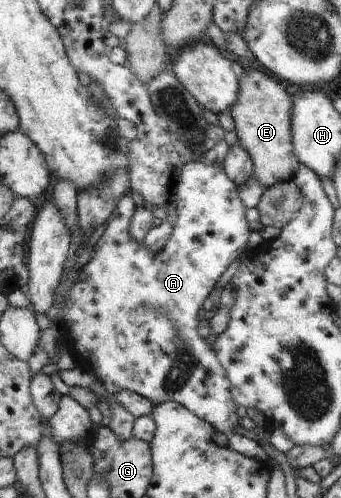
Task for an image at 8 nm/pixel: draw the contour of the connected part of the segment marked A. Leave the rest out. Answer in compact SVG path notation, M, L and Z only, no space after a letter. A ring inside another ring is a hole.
M193 162L184 163L179 171L178 181L175 185L175 199L176 199L176 214L177 217L174 221L171 235L167 239L167 243L163 245L161 251L157 253L149 253L149 246L145 243L137 241L137 237L133 237L130 232L129 220L135 213L137 204L133 201L133 195L125 195L123 199L120 199L121 203L117 206L114 211L113 219L108 223L106 230L102 233L102 236L98 239L98 242L94 245L92 251L92 258L90 261L83 266L76 276L76 280L73 284L68 284L66 291L64 292L64 299L62 302L61 311L63 312L63 322L67 327L67 333L63 342L68 343L69 349L72 352L77 365L81 369L86 369L92 372L92 374L98 379L98 381L105 385L106 391L111 394L115 394L123 389L134 391L135 393L141 394L144 398L149 398L152 405L155 407L165 402L177 402L184 405L185 409L192 411L197 417L203 418L209 423L216 431L219 431L226 435L227 443L229 448L249 459L256 459L260 462L266 462L268 456L265 454L261 446L252 439L245 438L235 432L237 423L237 415L235 415L235 403L231 401L231 385L225 377L225 371L221 369L221 365L217 363L217 357L211 349L207 349L205 345L205 339L197 335L197 311L199 311L199 305L201 301L205 299L207 293L215 291L216 282L218 277L229 267L231 261L235 261L239 258L244 251L246 251L245 243L247 243L247 237L250 233L247 222L245 221L245 210L246 207L241 205L239 196L237 193L236 185L229 181L228 177L225 177L222 166L220 163L213 162L211 164Z

